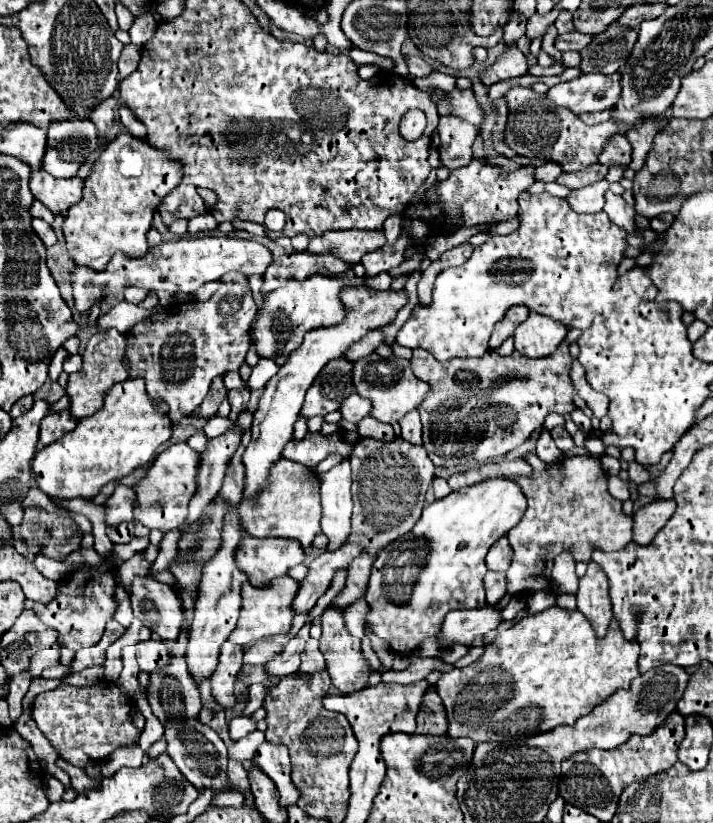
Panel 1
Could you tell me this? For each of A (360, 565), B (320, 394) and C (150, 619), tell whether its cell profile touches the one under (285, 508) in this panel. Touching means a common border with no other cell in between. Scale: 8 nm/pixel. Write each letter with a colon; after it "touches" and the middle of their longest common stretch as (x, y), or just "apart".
A: apart
B: apart
C: apart

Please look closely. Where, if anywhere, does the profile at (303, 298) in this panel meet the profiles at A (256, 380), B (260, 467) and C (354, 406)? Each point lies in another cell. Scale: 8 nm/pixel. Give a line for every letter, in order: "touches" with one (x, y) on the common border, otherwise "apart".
A: touches (271, 358)
B: touches (327, 326)
C: apart

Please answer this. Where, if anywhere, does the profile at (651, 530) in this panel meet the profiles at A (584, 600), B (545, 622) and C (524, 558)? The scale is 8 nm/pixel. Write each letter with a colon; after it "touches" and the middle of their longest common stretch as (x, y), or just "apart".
A: apart
B: apart
C: touches (633, 526)

